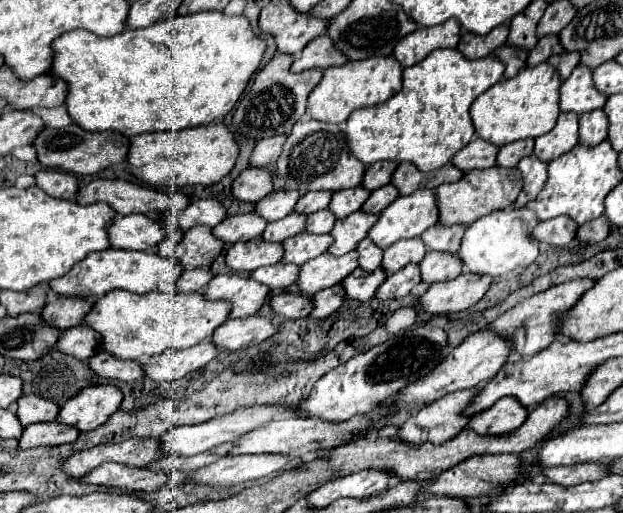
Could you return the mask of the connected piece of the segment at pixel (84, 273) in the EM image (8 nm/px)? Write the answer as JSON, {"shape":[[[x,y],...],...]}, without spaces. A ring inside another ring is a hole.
{"shape":[[[104,249],[98,253],[90,253],[86,261],[80,261],[74,265],[66,277],[60,277],[58,281],[50,281],[50,289],[56,295],[74,295],[84,299],[100,299],[112,289],[126,289],[132,293],[148,293],[158,287],[158,283],[176,283],[182,275],[182,267],[176,259],[158,257],[156,253],[148,251],[126,251],[126,249]]]}

